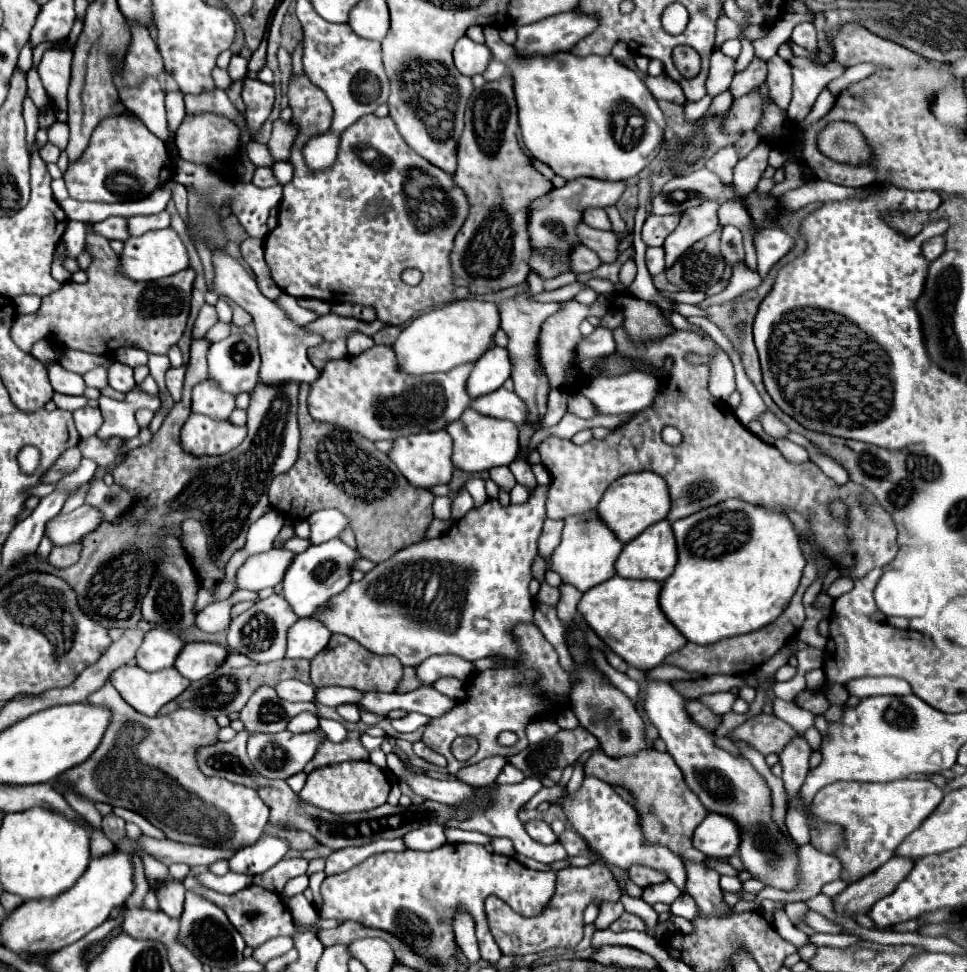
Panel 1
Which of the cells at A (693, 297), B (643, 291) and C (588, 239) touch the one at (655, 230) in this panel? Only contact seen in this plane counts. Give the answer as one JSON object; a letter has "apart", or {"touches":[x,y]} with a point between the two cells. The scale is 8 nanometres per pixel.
{"A":"apart","B":{"touches":[641,232]},"C":"apart"}

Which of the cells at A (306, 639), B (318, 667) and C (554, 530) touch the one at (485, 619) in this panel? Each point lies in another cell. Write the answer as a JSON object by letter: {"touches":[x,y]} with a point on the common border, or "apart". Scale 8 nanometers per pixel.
{"A":{"touches":[323,624]},"B":{"touches":[367,648]},"C":{"touches":[539,536]}}

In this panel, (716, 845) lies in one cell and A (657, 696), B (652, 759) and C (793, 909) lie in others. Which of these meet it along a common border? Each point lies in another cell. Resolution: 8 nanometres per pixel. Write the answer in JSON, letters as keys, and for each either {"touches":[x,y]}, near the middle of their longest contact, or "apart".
{"A":{"touches":[733,822]},"B":{"touches":[692,838]},"C":"apart"}

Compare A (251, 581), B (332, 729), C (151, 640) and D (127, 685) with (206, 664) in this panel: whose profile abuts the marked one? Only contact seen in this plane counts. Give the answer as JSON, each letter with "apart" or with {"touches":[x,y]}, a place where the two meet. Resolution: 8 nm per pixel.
{"A":"apart","B":"apart","C":{"touches":[178,654]},"D":{"touches":[181,673]}}

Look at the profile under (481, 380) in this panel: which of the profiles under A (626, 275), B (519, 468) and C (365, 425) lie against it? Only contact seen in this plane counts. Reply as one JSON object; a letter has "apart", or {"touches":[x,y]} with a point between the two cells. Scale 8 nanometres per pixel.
{"A":"apart","B":"apart","C":{"touches":[466,382]}}

